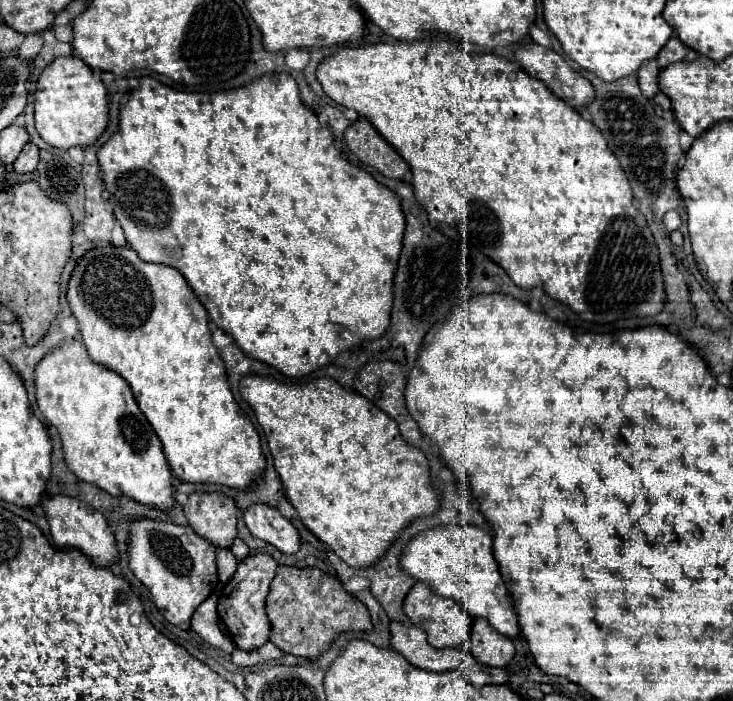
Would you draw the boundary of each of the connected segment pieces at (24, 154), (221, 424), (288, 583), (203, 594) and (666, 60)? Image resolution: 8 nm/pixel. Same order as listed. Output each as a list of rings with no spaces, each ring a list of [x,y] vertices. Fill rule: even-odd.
[[[28,142],[28,144],[22,148],[22,152],[20,152],[20,156],[16,158],[16,162],[14,162],[14,172],[18,172],[18,174],[34,172],[36,164],[38,164],[38,148],[36,148],[32,142]]]
[[[102,246],[78,258],[66,292],[68,306],[80,324],[88,356],[118,372],[132,388],[134,398],[162,442],[172,474],[182,482],[210,482],[230,488],[248,488],[262,474],[264,456],[254,424],[234,402],[218,348],[212,344],[208,314],[176,268],[148,264],[130,246]]]
[[[280,566],[270,584],[266,600],[266,616],[270,620],[270,642],[284,654],[302,658],[320,656],[336,634],[354,630],[372,630],[368,608],[352,594],[348,594],[340,580],[318,568],[288,568]]]
[[[134,518],[128,532],[128,564],[134,576],[152,592],[158,610],[168,622],[190,628],[194,610],[214,592],[218,584],[214,544],[198,536],[192,526],[178,526],[168,520]]]
[[[672,36],[666,46],[658,52],[656,62],[660,68],[666,68],[674,62],[694,62],[698,58],[698,52],[694,52],[692,48],[688,48],[686,44],[682,44],[676,36]]]

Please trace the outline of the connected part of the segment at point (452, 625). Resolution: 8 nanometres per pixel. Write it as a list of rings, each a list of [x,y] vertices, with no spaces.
[[[416,582],[412,586],[412,590],[408,592],[408,596],[404,600],[404,612],[416,626],[424,628],[424,632],[428,634],[428,642],[434,648],[469,647],[470,628],[476,618],[470,618],[470,614],[464,612],[464,608],[460,608],[460,604],[456,604],[456,600],[440,598],[440,596],[432,594],[424,582]]]

